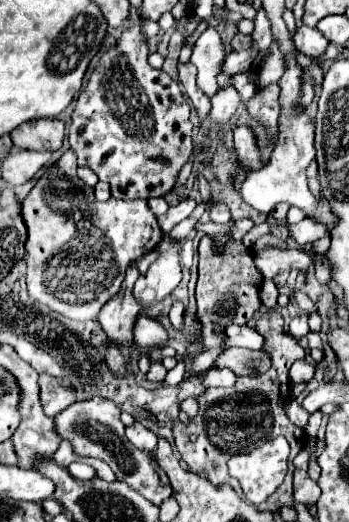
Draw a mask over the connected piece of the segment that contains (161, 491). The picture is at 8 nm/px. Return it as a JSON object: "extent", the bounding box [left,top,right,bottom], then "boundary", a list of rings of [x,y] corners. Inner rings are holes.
{"extent":[56,396,172,506],"boundary":[[[100,396],[82,400],[82,402],[74,402],[72,406],[68,406],[64,412],[60,412],[56,416],[56,430],[62,438],[72,442],[74,450],[80,456],[94,456],[94,458],[104,460],[114,470],[118,480],[132,486],[136,492],[140,492],[152,504],[160,506],[166,498],[172,496],[172,486],[166,480],[166,476],[162,476],[160,466],[156,464],[154,456],[150,452],[136,448],[126,438],[124,424],[120,422],[120,408],[114,402],[100,398]]]}

